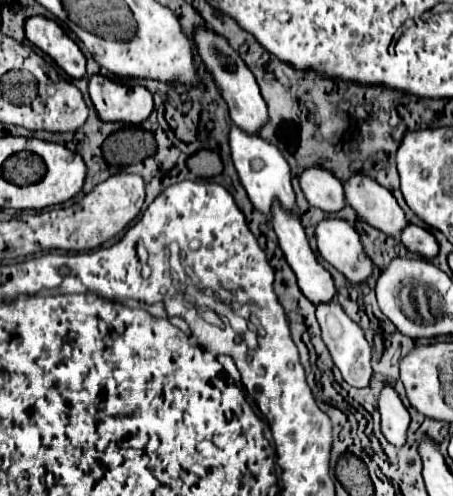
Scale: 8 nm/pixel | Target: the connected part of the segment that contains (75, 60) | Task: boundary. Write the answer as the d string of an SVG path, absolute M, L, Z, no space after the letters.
M31 16L25 22L27 40L51 56L71 78L85 76L85 56L79 46L67 36L67 32L45 16Z

